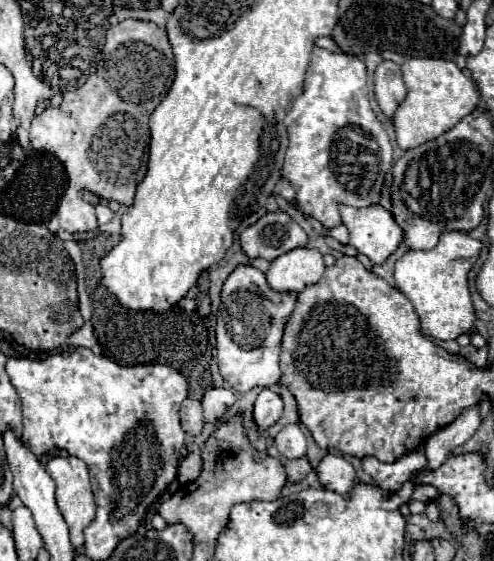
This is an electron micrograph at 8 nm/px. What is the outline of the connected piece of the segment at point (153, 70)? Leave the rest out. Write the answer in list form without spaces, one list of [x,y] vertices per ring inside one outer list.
[[[125,19],[107,31],[107,43],[101,51],[101,63],[97,71],[75,91],[63,93],[59,107],[47,107],[31,123],[31,145],[35,151],[53,153],[65,167],[69,177],[67,185],[89,189],[91,193],[123,205],[131,205],[135,197],[135,187],[147,172],[149,158],[149,115],[167,95],[175,79],[173,53],[165,29],[159,29],[151,21]]]

